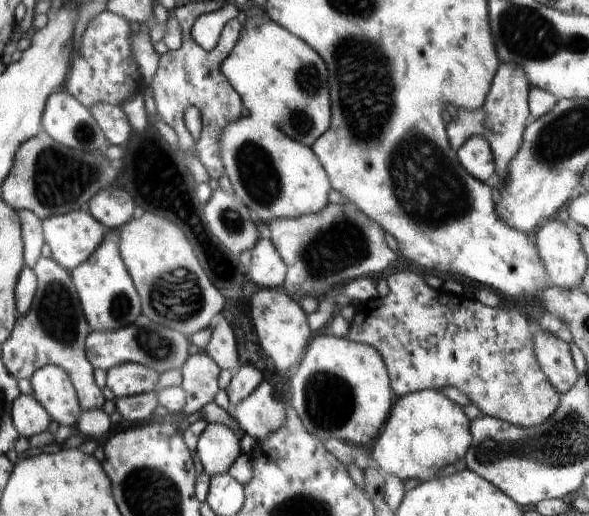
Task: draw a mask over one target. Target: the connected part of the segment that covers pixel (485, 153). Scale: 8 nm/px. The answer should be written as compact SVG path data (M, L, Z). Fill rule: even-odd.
M482 136L469 137L468 141L456 152L462 167L465 167L466 171L476 179L490 183L496 176L496 160L489 140Z

